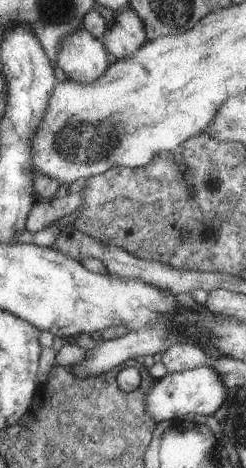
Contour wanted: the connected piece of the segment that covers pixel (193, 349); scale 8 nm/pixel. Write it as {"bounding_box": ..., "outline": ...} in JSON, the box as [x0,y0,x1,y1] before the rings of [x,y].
{"bounding_box":[162,343,213,373],"outline":[[[189,343],[173,344],[171,348],[163,351],[162,355],[162,364],[167,366],[168,373],[210,366],[213,360],[201,348]]]}

